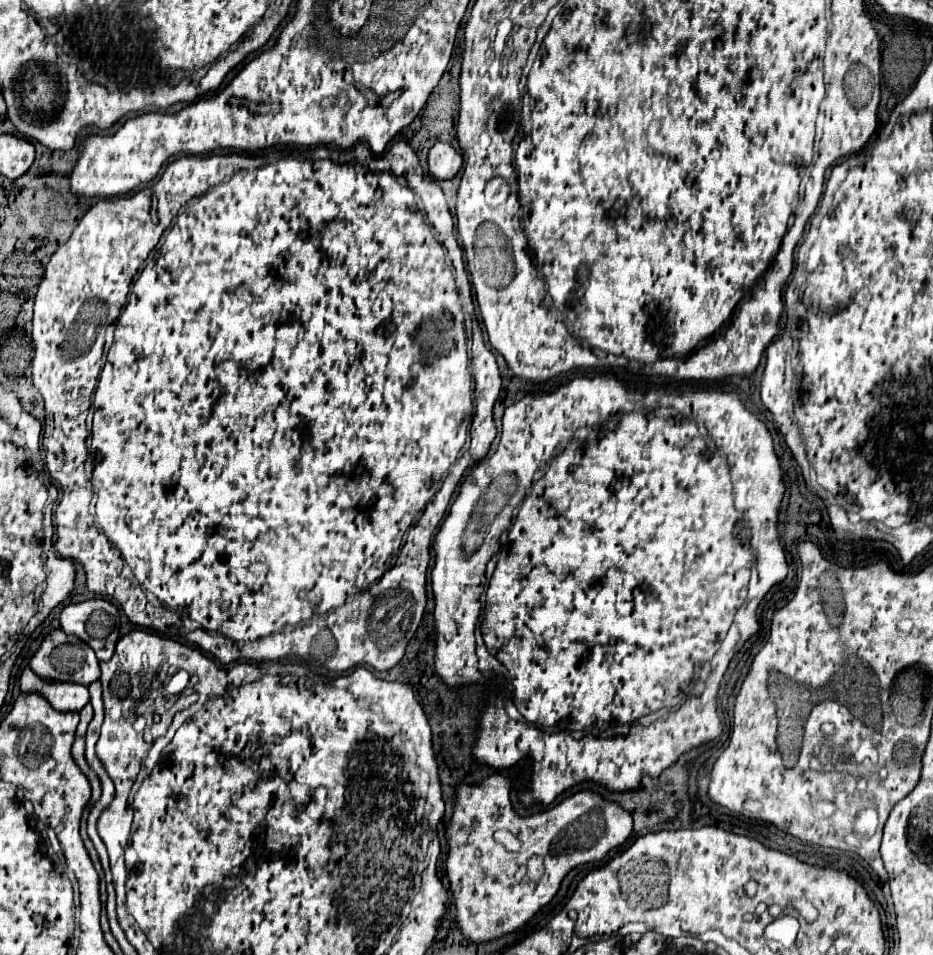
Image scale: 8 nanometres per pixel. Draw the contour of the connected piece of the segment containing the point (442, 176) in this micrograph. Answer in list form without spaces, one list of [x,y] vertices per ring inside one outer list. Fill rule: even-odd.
[[[435,142],[429,152],[429,172],[435,180],[451,180],[463,166],[463,154],[445,142]]]

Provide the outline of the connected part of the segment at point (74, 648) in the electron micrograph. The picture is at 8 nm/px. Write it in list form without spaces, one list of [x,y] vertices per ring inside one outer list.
[[[55,630],[51,636],[47,636],[41,644],[41,648],[37,650],[37,654],[31,658],[29,666],[31,670],[43,678],[43,680],[53,680],[53,682],[75,682],[75,684],[83,684],[89,686],[91,682],[95,682],[99,678],[99,662],[95,658],[95,652],[83,644],[83,640],[79,640],[75,636],[75,644],[71,644],[69,640],[73,640],[71,636],[67,636],[63,630]]]

